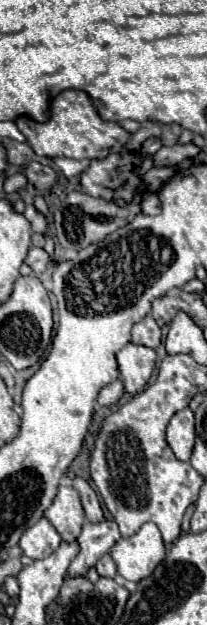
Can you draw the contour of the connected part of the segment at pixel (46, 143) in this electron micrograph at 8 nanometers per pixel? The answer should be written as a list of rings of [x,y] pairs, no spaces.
[[[64,90],[52,100],[52,116],[48,122],[40,124],[34,122],[26,116],[16,120],[18,130],[26,136],[28,144],[38,156],[48,156],[48,158],[74,158],[74,160],[104,160],[108,154],[120,152],[128,138],[130,132],[126,132],[118,122],[106,122],[98,116],[94,104],[90,102],[88,94],[82,90]]]

